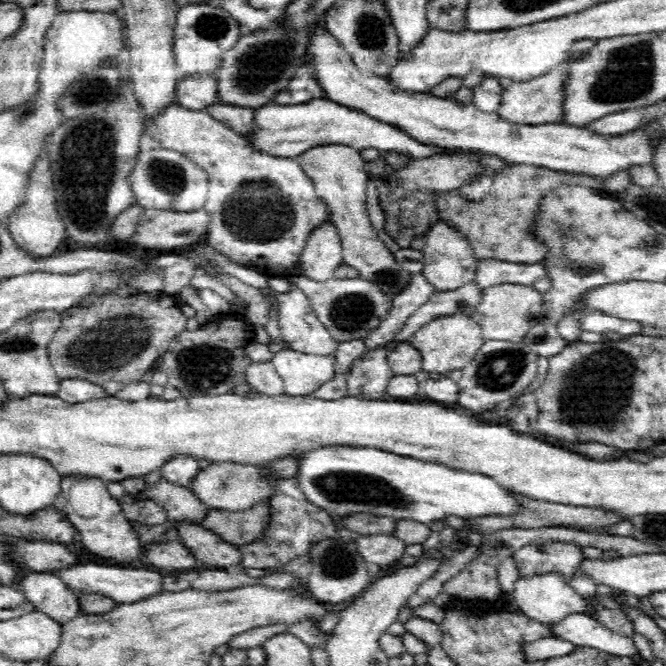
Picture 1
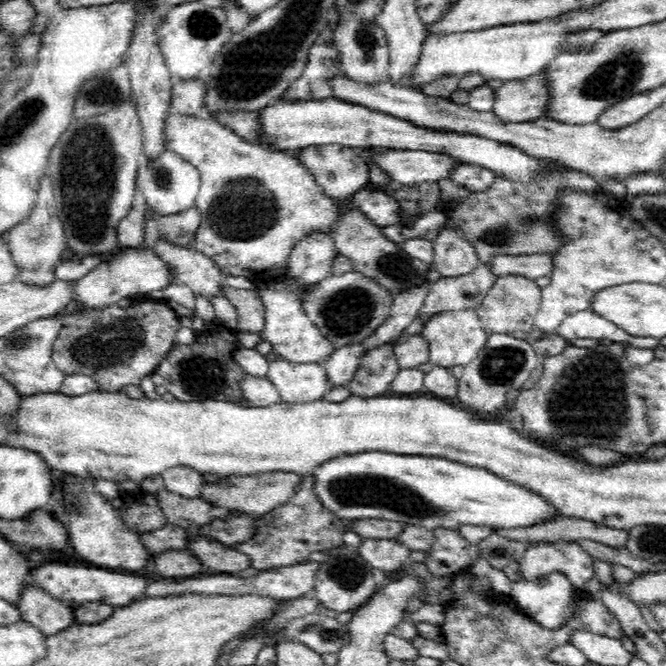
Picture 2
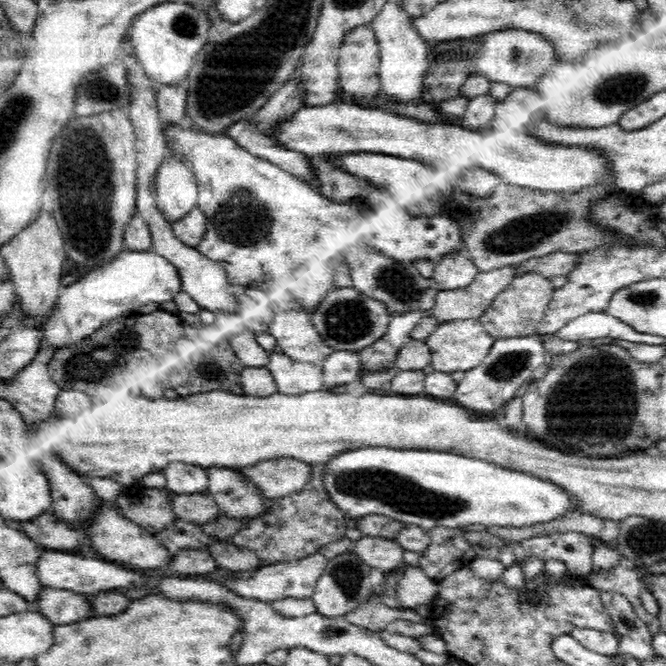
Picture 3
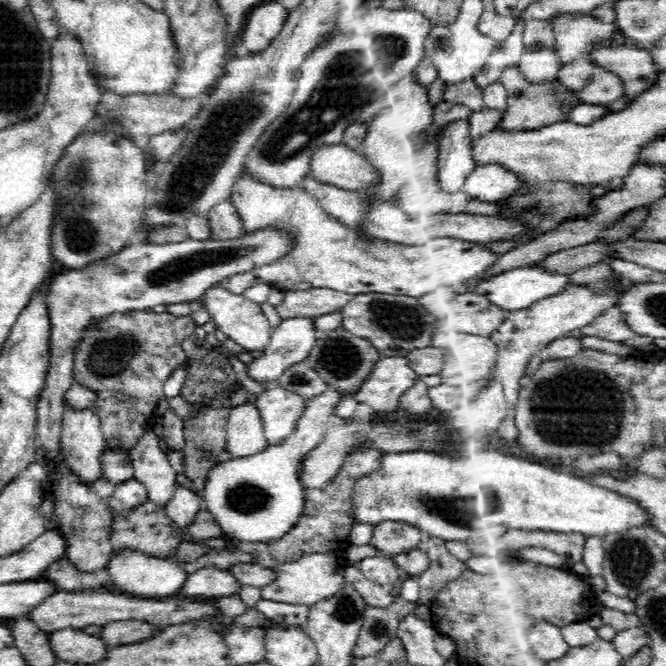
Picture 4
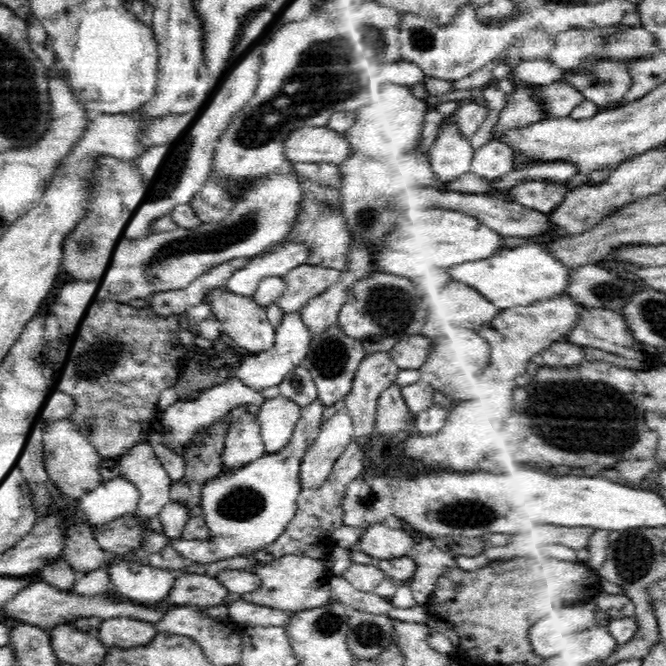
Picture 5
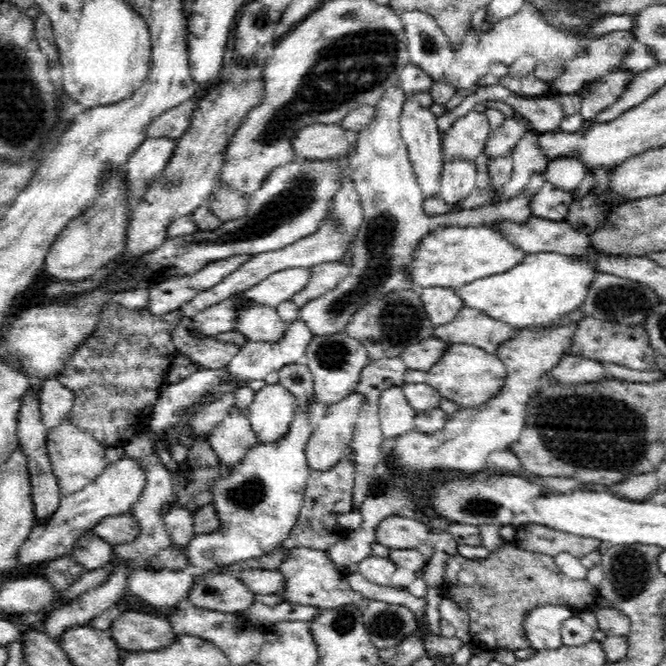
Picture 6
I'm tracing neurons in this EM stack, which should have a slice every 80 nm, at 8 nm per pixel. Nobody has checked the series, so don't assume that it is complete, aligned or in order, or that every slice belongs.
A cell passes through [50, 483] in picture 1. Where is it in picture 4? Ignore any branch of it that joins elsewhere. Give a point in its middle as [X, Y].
[24, 510]

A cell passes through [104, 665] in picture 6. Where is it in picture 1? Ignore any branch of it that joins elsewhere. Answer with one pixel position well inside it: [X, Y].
[49, 594]

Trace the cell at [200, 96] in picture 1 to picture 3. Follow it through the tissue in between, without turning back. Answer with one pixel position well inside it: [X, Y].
[172, 101]

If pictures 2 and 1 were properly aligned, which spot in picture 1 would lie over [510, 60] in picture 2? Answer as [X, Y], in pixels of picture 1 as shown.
[512, 64]

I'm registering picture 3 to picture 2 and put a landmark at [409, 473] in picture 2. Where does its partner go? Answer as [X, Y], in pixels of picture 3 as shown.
[408, 468]

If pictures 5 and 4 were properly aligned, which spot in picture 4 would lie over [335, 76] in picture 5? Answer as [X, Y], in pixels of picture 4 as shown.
[356, 87]

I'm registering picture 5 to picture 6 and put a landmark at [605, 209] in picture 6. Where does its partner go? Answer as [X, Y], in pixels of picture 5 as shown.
[601, 203]

